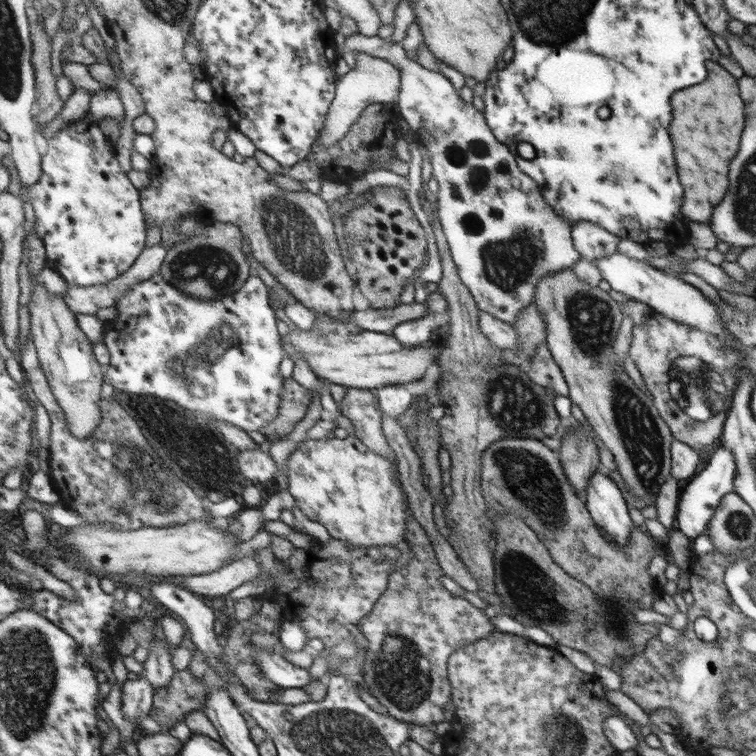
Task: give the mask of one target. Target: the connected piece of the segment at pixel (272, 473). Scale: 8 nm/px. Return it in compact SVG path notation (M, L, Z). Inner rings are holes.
M266 446L260 449L240 451L238 454L240 472L254 482L270 482L276 477L278 467Z

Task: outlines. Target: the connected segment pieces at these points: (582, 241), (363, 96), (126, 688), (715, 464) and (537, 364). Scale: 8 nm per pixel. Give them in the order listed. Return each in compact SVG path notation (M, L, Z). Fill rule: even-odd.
M582 220L581 223L574 224L573 241L581 258L594 260L600 257L612 255L618 246L620 238L612 231L601 228L594 222Z
M358 50L351 52L356 60L355 68L338 77L337 99L331 105L325 128L322 128L318 139L318 144L322 149L334 147L336 142L340 142L368 107L375 103L394 104L399 96L402 72L394 64L390 64L384 58L370 56Z
M140 674L140 679L126 679L122 688L122 709L124 715L137 725L139 717L149 715L153 706L154 688L148 683L148 679Z
M716 448L709 456L707 465L702 466L697 474L681 487L676 519L678 528L693 542L712 522L721 499L733 492L733 482L737 476L737 458L728 448Z
M546 342L538 346L536 354L530 360L527 376L540 386L550 387L556 394L568 396L569 386L562 375L560 367L556 364Z

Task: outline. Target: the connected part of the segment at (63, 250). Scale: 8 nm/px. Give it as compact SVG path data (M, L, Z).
M88 114L77 121L70 121L53 138L46 140L42 156L44 174L36 185L28 190L24 188L19 194L33 205L37 236L46 243L49 259L52 260L50 266L62 274L69 285L93 287L118 280L134 264L146 242L145 212L138 202L138 190L126 178L126 172L114 158L114 150L110 155L110 139L100 122Z

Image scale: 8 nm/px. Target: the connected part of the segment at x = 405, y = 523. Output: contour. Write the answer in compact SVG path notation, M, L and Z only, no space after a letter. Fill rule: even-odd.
M355 435L344 439L334 437L304 440L290 454L287 467L287 490L295 498L295 504L310 520L323 524L332 539L363 547L399 546L405 542L412 510L409 494L402 485L401 473L396 464L390 464L390 460L362 444Z

